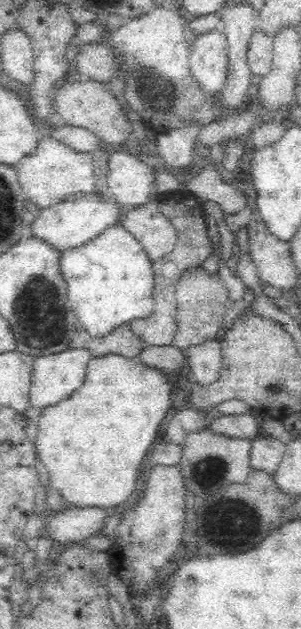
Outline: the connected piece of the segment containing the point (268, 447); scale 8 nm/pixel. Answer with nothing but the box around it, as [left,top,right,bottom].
[248,435,285,475]

